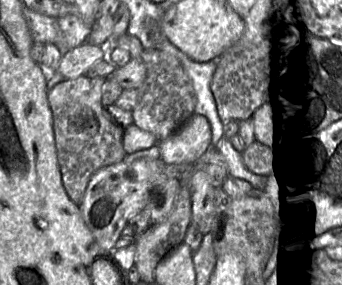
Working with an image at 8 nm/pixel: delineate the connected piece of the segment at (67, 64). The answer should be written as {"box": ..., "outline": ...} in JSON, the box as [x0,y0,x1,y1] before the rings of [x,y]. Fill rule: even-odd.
{"box":[56,42,106,79],"outline":[[[85,42],[63,55],[56,72],[64,79],[75,79],[85,75],[91,66],[104,60],[106,56],[105,47],[93,46]]]}

